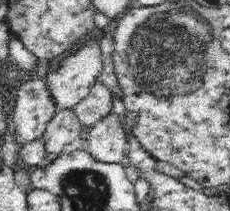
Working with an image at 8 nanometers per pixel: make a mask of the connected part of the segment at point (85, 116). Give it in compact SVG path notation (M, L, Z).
M98 81L73 109L82 125L92 127L112 110L112 92Z

